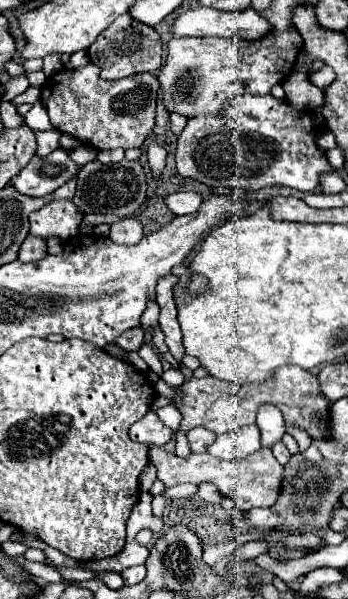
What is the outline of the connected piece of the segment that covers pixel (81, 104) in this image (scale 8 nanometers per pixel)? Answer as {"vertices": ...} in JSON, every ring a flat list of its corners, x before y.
{"vertices":[[87,63,79,69,59,69,41,87,41,103,47,109,51,125,79,139,93,149,131,149,141,147,145,137,155,127,155,103,157,103,157,79,155,75,137,75,119,81,103,81,99,67]]}

